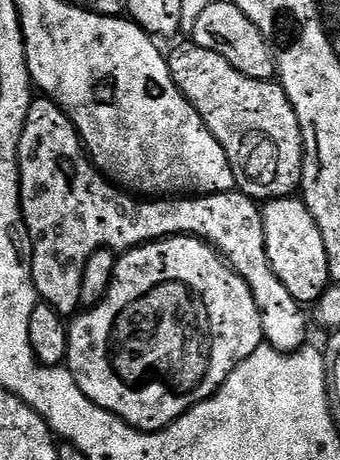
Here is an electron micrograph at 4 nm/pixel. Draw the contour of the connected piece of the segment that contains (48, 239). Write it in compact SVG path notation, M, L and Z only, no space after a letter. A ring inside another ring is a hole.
M44 96L34 97L31 104L31 112L25 121L23 128L23 136L19 140L19 172L21 173L21 215L25 221L25 231L29 233L29 239L33 245L33 283L37 289L37 297L42 302L51 304L51 308L55 308L55 312L59 312L63 316L73 316L82 309L81 305L81 281L83 280L83 272L87 268L87 260L91 260L91 256L96 250L112 250L114 252L124 252L134 250L137 246L145 246L149 242L157 242L160 238L176 238L178 234L188 234L191 238L201 238L209 243L226 262L230 268L238 274L247 284L247 288L251 288L251 296L255 296L255 304L261 313L261 323L263 324L263 332L265 333L264 341L268 345L274 346L276 350L281 350L285 354L293 354L296 350L306 345L305 338L305 314L302 303L295 300L295 296L291 296L291 292L287 292L287 288L283 288L283 280L279 280L279 276L275 276L275 268L271 268L271 260L267 260L267 244L263 236L263 216L261 215L261 206L252 198L241 193L240 190L234 188L227 192L219 192L218 194L199 194L196 196L153 196L146 200L141 196L134 196L132 193L126 192L118 188L110 179L106 178L93 161L89 159L85 153L85 145L81 143L81 137L77 134L77 129L71 124L71 120L65 113L59 109L56 104Z

